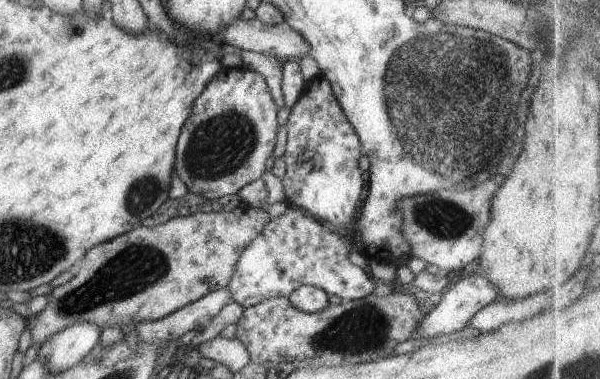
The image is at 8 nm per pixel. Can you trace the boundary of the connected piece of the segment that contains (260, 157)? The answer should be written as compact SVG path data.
M223 67L206 84L200 98L194 102L192 114L186 120L176 146L174 174L182 180L190 194L216 200L221 196L232 196L238 190L262 177L267 171L266 160L275 148L276 132L279 128L276 113L279 108L268 90L263 76L244 67Z

